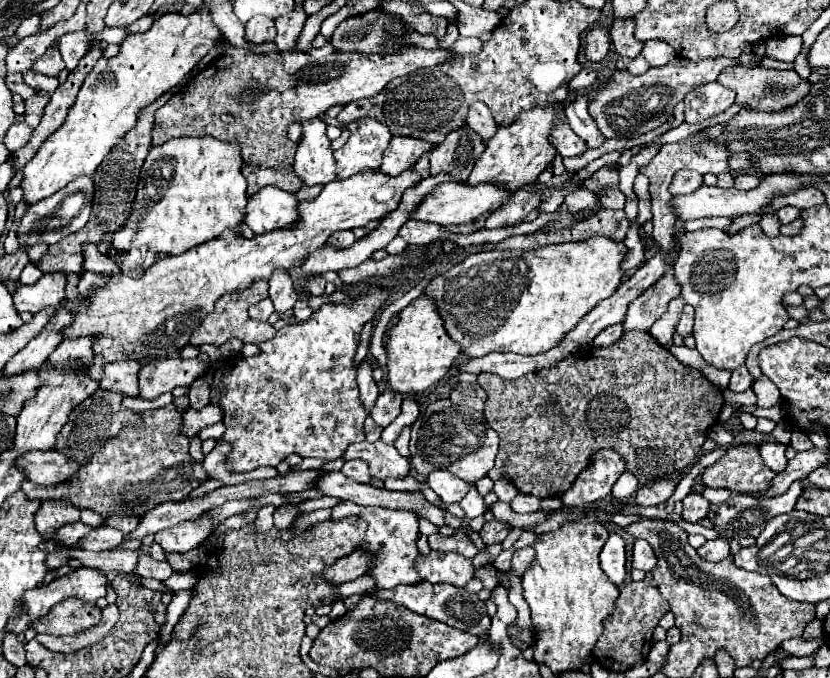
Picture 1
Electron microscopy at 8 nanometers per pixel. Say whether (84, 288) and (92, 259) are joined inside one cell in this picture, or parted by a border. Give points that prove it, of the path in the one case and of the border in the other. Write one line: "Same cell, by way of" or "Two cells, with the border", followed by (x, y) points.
Two cells, with the border (82, 270), (93, 271), (93, 273), (100, 273), (101, 275), (104, 275), (106, 276), (106, 278), (108, 278)

